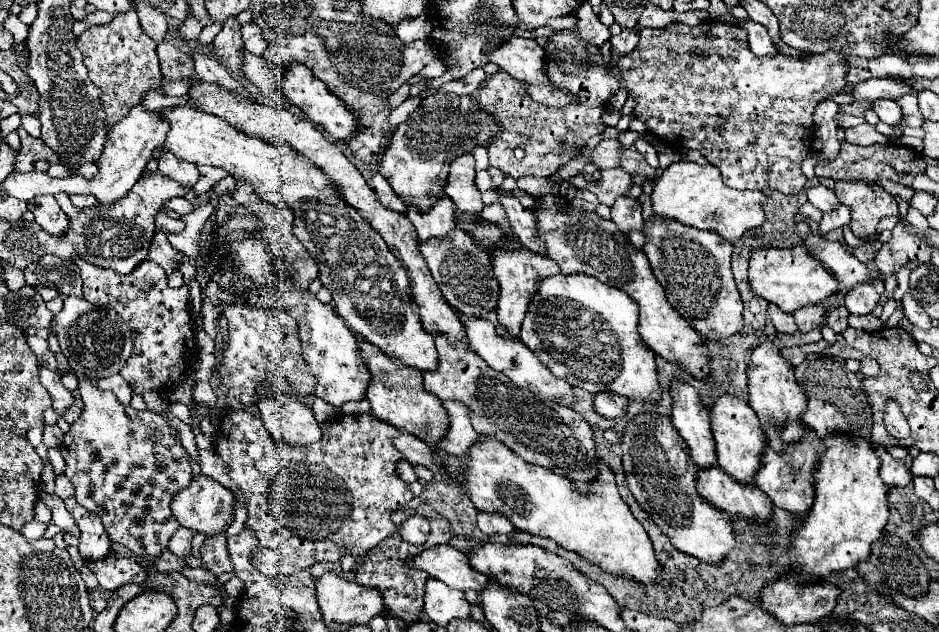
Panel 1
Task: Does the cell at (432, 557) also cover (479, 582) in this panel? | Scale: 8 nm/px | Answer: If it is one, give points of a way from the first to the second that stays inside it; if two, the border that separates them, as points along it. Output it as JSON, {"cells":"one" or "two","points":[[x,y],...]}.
{"cells":"one","points":[[454,572]]}

